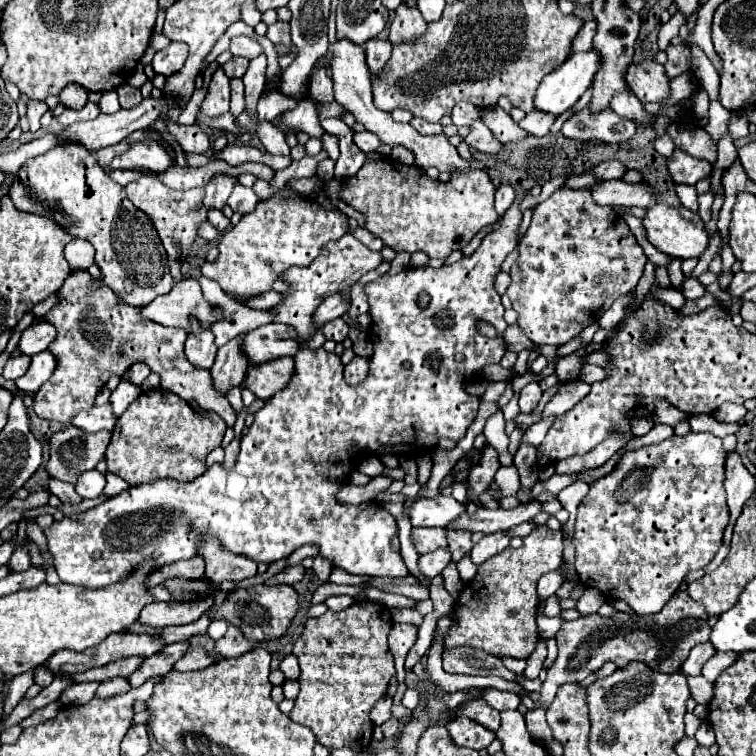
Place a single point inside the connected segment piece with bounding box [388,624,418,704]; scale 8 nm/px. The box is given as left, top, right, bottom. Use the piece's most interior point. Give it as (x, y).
(402, 638)

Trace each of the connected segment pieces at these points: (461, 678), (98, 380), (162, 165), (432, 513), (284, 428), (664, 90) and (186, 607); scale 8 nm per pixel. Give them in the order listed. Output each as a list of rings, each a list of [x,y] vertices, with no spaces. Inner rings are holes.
[[[444,616],[438,620],[438,638],[435,638],[433,645],[428,652],[428,668],[426,674],[430,682],[440,688],[442,692],[456,692],[456,690],[468,690],[468,688],[500,688],[500,690],[512,690],[522,696],[528,696],[530,692],[524,690],[518,682],[508,682],[498,676],[468,676],[468,674],[448,674],[442,668],[442,634],[450,628],[452,616]]]
[[[72,272],[64,286],[60,288],[60,304],[54,306],[44,318],[54,324],[58,330],[56,340],[50,344],[52,354],[58,360],[58,366],[50,380],[36,392],[34,412],[46,420],[58,420],[64,426],[70,426],[72,416],[80,410],[90,410],[94,406],[94,396],[112,374],[122,376],[130,364],[144,360],[150,364],[150,370],[162,378],[162,388],[182,396],[190,402],[192,398],[200,408],[214,410],[228,428],[236,422],[236,410],[230,402],[214,388],[212,376],[208,370],[194,366],[184,356],[186,332],[182,328],[166,328],[144,320],[136,306],[122,302],[102,280],[92,280],[84,272]]]
[[[144,140],[144,142],[136,142],[130,146],[128,152],[124,152],[122,156],[116,156],[110,162],[110,168],[116,170],[152,170],[152,172],[166,172],[170,166],[176,164],[176,158],[172,158],[168,154],[168,150],[152,140]]]
[[[434,496],[434,498],[420,498],[414,500],[410,508],[410,522],[412,526],[448,526],[452,520],[460,518],[466,512],[464,504],[452,496]]]
[[[518,196],[514,200],[514,206],[508,208],[508,212],[502,216],[502,226],[498,230],[494,230],[492,234],[488,234],[482,244],[476,248],[474,254],[470,256],[464,256],[460,258],[458,262],[450,264],[450,266],[440,266],[440,268],[432,268],[432,266],[426,266],[426,268],[406,268],[402,270],[400,274],[396,276],[390,276],[390,274],[384,274],[380,276],[378,280],[372,280],[364,286],[364,292],[368,296],[368,304],[370,304],[370,328],[368,328],[368,336],[372,338],[372,346],[374,346],[374,354],[370,356],[370,374],[368,378],[364,380],[364,384],[360,386],[350,386],[344,382],[342,378],[342,370],[334,370],[334,368],[342,368],[342,362],[340,362],[340,356],[334,354],[334,352],[326,352],[324,348],[318,348],[318,350],[310,350],[308,346],[302,346],[300,352],[294,356],[294,362],[296,362],[296,376],[288,382],[288,388],[284,388],[282,392],[278,392],[276,396],[268,398],[266,400],[266,406],[260,408],[256,414],[254,414],[254,424],[250,426],[250,432],[246,436],[242,436],[240,444],[242,444],[242,450],[236,458],[236,464],[232,468],[224,468],[222,462],[216,462],[212,464],[204,474],[200,474],[196,480],[192,482],[180,482],[180,480],[174,480],[174,478],[160,478],[160,480],[154,480],[150,484],[142,484],[142,486],[134,486],[130,490],[124,490],[116,496],[112,496],[110,500],[106,500],[104,504],[96,506],[96,508],[90,508],[88,512],[82,512],[82,514],[74,514],[74,516],[64,516],[60,522],[54,522],[48,530],[44,530],[46,538],[48,538],[48,548],[54,556],[54,566],[56,566],[56,572],[60,576],[62,582],[66,584],[76,584],[76,586],[82,586],[82,588],[106,588],[110,584],[116,584],[116,582],[122,582],[126,580],[128,576],[132,576],[138,566],[146,560],[154,560],[156,562],[156,568],[162,568],[166,564],[172,564],[172,562],[178,562],[178,560],[190,560],[190,558],[196,558],[198,556],[198,550],[204,542],[204,536],[216,536],[222,544],[222,548],[226,552],[232,552],[232,554],[242,554],[254,562],[276,562],[276,560],[282,560],[286,558],[288,554],[292,554],[294,550],[298,550],[300,546],[304,544],[316,544],[318,546],[318,554],[326,560],[332,562],[332,566],[336,568],[342,568],[350,574],[366,574],[366,576],[408,576],[408,568],[400,556],[400,552],[394,552],[392,546],[390,546],[390,538],[396,534],[396,520],[392,518],[392,514],[380,506],[378,502],[370,500],[370,502],[362,502],[362,504],[342,504],[336,494],[340,488],[344,488],[348,484],[348,476],[350,472],[354,470],[354,464],[356,464],[356,458],[362,456],[362,454],[370,454],[370,456],[386,456],[386,454],[396,454],[396,456],[402,456],[402,454],[424,454],[424,452],[432,452],[438,444],[440,438],[450,438],[454,442],[462,440],[466,436],[466,430],[468,426],[474,422],[476,418],[476,412],[478,412],[478,402],[480,398],[478,396],[472,396],[466,392],[466,386],[472,384],[478,376],[482,376],[482,370],[490,364],[496,364],[502,360],[504,352],[506,352],[506,342],[502,338],[504,330],[508,328],[506,320],[504,320],[504,306],[500,302],[500,294],[496,292],[494,288],[494,278],[496,274],[500,272],[500,266],[502,262],[506,260],[506,256],[510,254],[510,250],[514,250],[516,242],[518,242],[518,224],[520,224],[520,210],[518,210],[518,204],[520,204],[520,198]],[[426,292],[430,296],[430,304],[426,308],[420,308],[418,306],[418,296]],[[476,320],[486,320],[490,322],[496,330],[498,330],[498,336],[496,338],[486,338],[482,334],[476,332]],[[408,362],[410,366],[404,368],[402,364]]]
[[[644,60],[640,64],[630,64],[626,72],[630,90],[642,102],[662,102],[670,98],[670,76],[664,66],[656,60]]]
[[[212,598],[192,602],[152,602],[144,606],[138,622],[154,628],[164,628],[170,624],[190,624],[198,620],[208,610],[208,606],[212,606]]]

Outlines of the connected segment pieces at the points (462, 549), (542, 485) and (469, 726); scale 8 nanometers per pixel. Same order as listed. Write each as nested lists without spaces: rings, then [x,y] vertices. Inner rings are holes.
[[[446,528],[446,538],[448,538],[448,548],[452,552],[452,560],[458,562],[464,554],[468,554],[472,550],[472,540],[470,540],[470,532],[468,530],[452,530]]]
[[[554,474],[548,480],[536,480],[534,486],[530,488],[530,496],[538,498],[542,492],[550,492],[550,494],[560,494],[566,486],[570,486],[572,482],[576,482],[576,474]]]
[[[466,716],[454,718],[446,728],[458,746],[466,746],[466,748],[474,748],[474,750],[488,748],[496,738],[492,730],[468,720]]]

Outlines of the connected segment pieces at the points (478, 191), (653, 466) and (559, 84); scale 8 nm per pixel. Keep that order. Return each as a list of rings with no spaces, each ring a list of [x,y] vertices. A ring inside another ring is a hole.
[[[386,158],[380,162],[366,162],[360,172],[352,176],[352,180],[346,180],[342,184],[340,198],[366,214],[366,228],[396,252],[406,250],[412,254],[424,250],[430,258],[446,258],[452,250],[464,248],[482,226],[498,220],[494,210],[494,192],[496,188],[486,172],[468,172],[468,176],[460,176],[456,172],[448,182],[440,182],[428,178],[426,172],[416,166],[404,166]]]
[[[690,432],[686,436],[672,436],[668,440],[664,440],[662,444],[656,446],[644,446],[640,450],[628,452],[622,456],[622,460],[616,464],[616,468],[606,474],[604,478],[598,478],[596,482],[590,484],[590,492],[586,494],[586,498],[580,502],[578,506],[578,516],[576,516],[576,534],[574,534],[574,542],[576,542],[576,562],[574,568],[578,572],[578,578],[584,586],[590,588],[598,588],[606,598],[612,600],[624,600],[636,614],[640,616],[650,616],[656,614],[664,608],[664,604],[672,598],[672,594],[678,590],[680,582],[684,580],[684,576],[692,570],[700,570],[704,568],[718,552],[718,548],[722,546],[722,534],[724,528],[730,520],[730,510],[726,504],[726,492],[724,492],[724,460],[726,460],[726,450],[722,448],[722,440],[716,438],[714,434],[708,432]]]
[[[598,50],[576,52],[560,68],[548,74],[536,92],[536,110],[562,114],[590,88],[600,70],[602,56]]]

